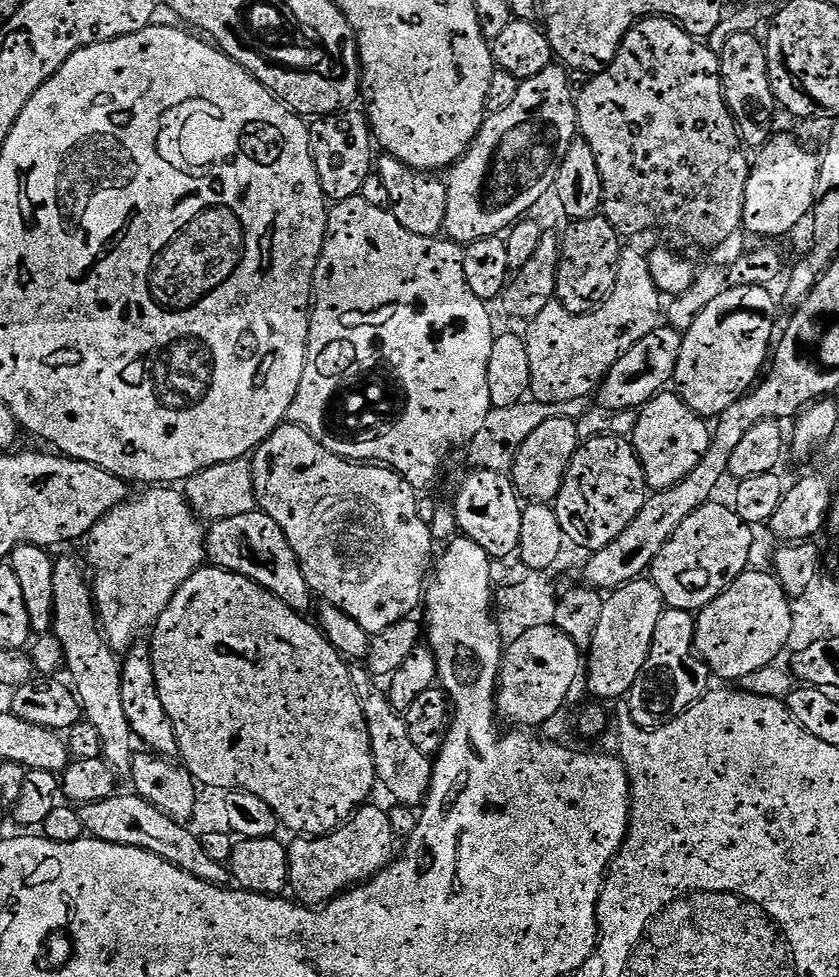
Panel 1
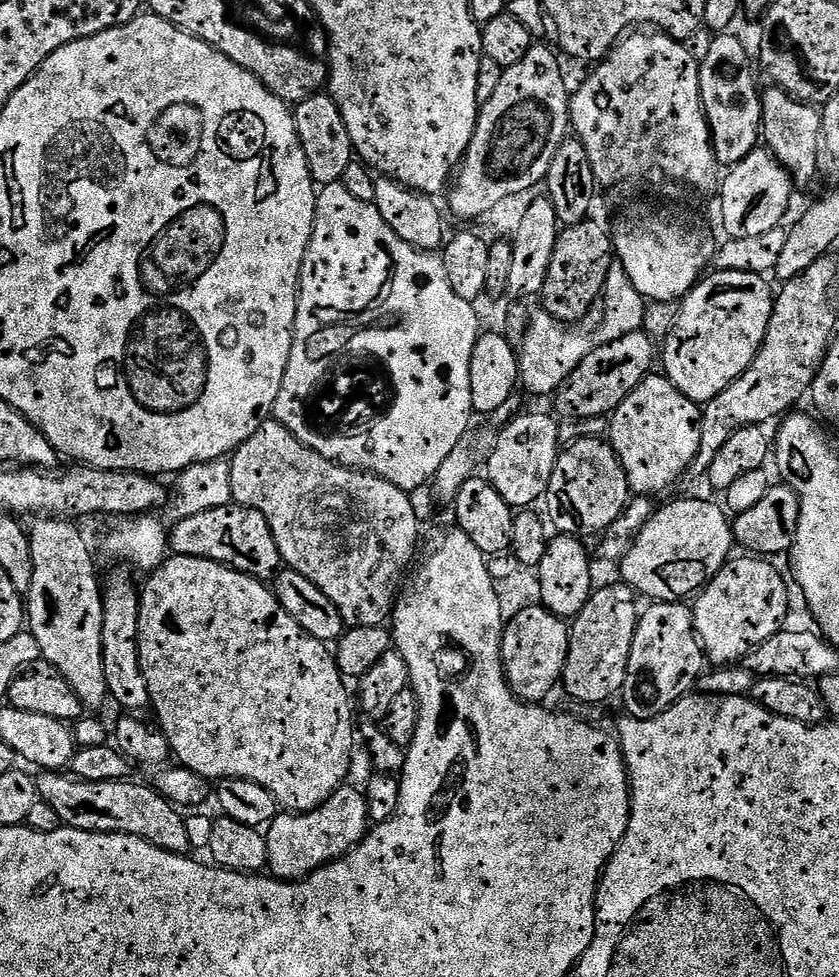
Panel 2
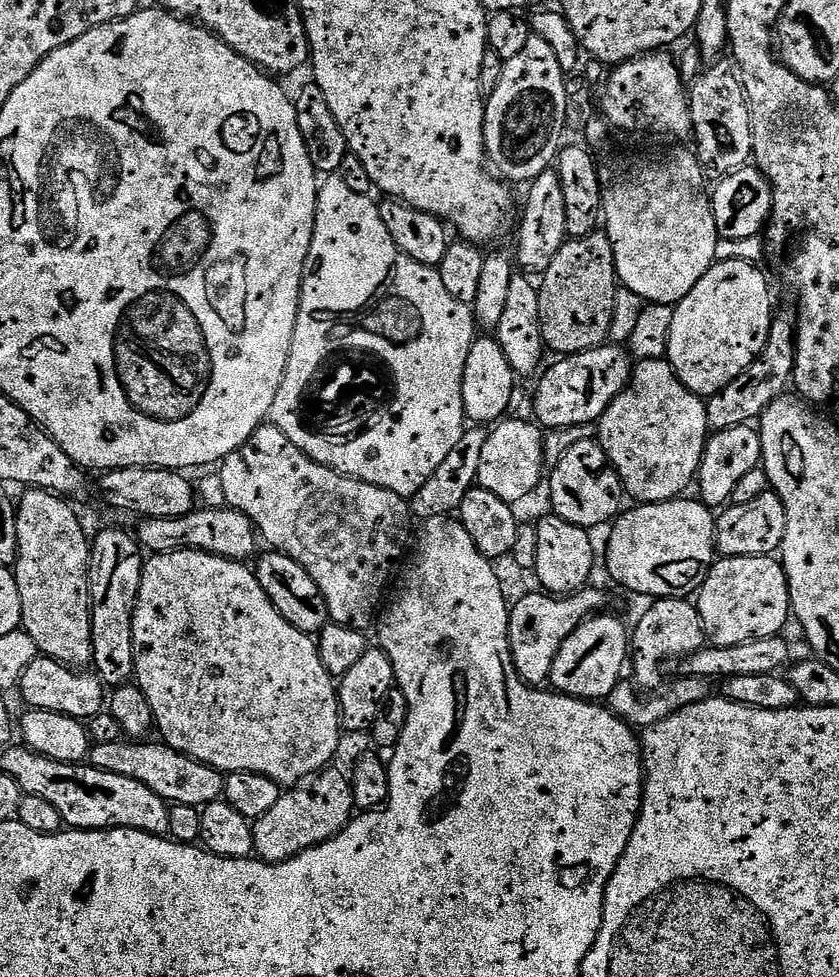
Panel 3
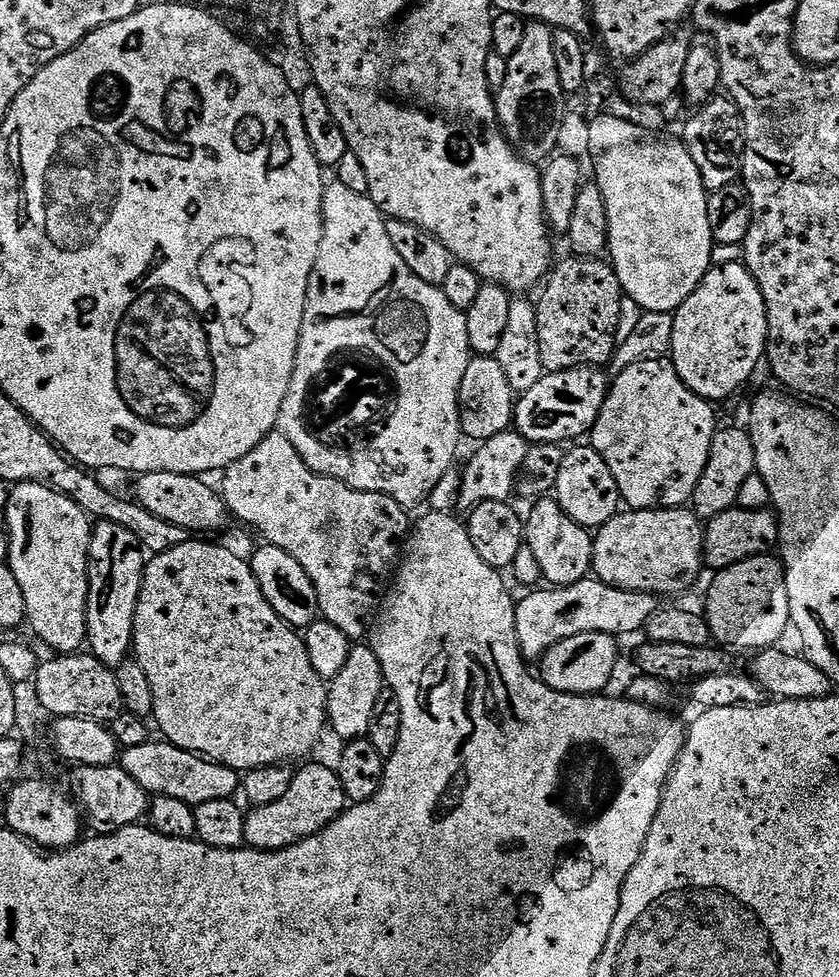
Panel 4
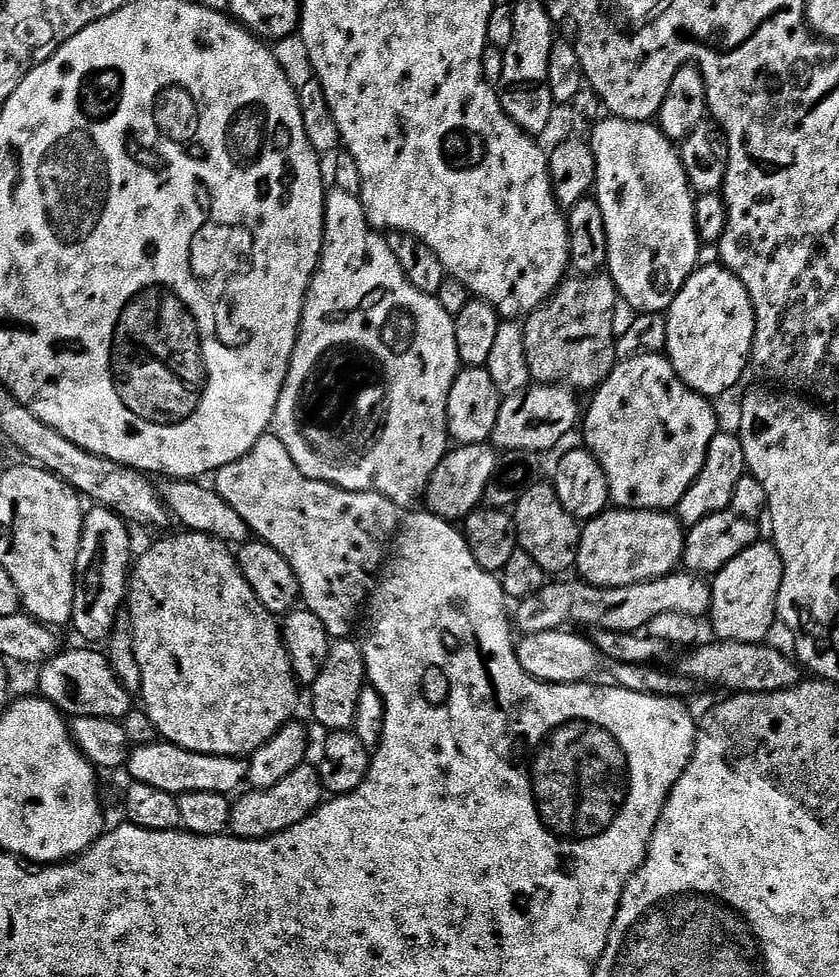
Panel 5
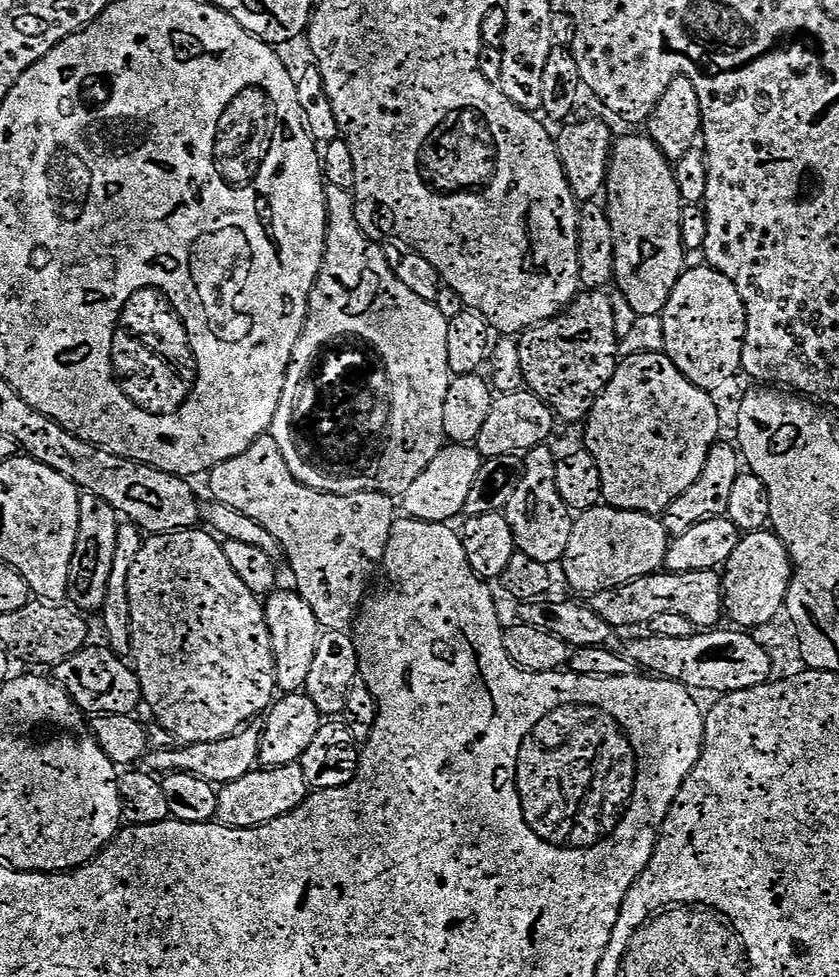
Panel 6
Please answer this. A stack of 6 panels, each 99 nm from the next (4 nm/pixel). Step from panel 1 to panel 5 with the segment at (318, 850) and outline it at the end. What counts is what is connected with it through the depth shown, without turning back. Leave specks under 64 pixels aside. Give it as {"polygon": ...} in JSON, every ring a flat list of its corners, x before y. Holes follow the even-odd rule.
{"polygon":[[308,762,299,764,293,772,286,774,286,778,282,778,274,786,248,790,237,795,228,823,231,835,240,836,243,840,263,840,298,826,311,812,316,811,325,799,326,789,319,771,310,765]]}

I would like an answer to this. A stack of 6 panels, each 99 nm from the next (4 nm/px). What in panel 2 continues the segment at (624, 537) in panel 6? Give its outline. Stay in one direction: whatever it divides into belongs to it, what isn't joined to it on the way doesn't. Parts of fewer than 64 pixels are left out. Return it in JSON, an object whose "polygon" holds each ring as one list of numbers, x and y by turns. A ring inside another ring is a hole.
{"polygon":[[672,500,665,508,657,507,619,561,619,579,652,602,683,601,699,593,733,555,730,516,720,508,708,500]]}

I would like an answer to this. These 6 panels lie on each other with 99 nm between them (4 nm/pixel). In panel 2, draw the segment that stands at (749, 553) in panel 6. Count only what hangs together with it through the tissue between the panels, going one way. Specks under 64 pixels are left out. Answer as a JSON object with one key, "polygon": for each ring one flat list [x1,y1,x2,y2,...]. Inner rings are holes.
{"polygon":[[744,554,741,557,741,560,729,559,724,569,712,581,705,584,695,597,696,634,705,656,716,666,732,666,743,661,748,652,754,650,754,646,766,642,766,638,781,631,785,627,784,619,788,616,788,584,780,577,779,570,772,565,775,563,752,554]]}

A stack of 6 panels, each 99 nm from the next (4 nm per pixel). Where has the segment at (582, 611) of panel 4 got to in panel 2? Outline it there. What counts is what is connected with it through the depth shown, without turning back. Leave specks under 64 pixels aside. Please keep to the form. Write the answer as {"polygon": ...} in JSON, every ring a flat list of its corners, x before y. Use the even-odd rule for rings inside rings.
{"polygon":[[543,606,528,607,511,617,504,625,504,641,500,649,504,659,504,673,512,693,525,702,544,702,551,694,548,684,561,683,568,657,570,628,561,617]]}

